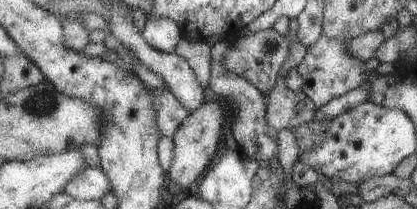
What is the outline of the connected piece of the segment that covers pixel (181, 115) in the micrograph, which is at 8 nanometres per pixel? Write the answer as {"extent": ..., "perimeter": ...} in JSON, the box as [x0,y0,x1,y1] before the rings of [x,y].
{"extent":[152,81,192,138],"perimeter":[[[164,81],[162,89],[152,89],[155,99],[153,107],[156,109],[158,127],[162,135],[173,138],[183,121],[192,113],[177,99],[169,83]]]}

